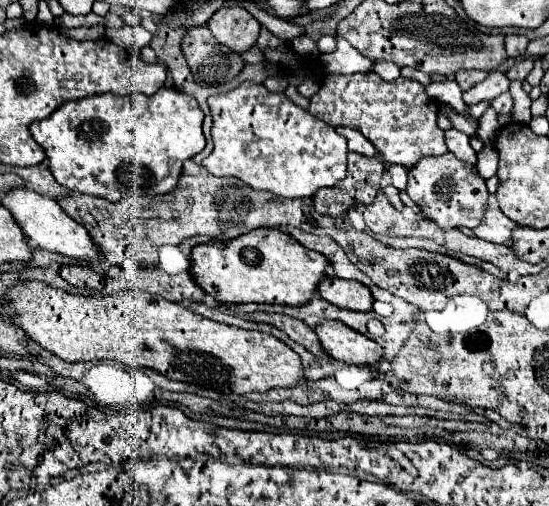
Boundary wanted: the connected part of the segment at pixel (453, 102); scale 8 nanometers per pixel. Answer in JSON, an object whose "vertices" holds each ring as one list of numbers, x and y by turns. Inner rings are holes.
{"vertices":[[443,81,443,83,429,83,425,87,427,95,431,95,435,101,449,103,457,113,461,113,465,119,471,119,469,115,469,105,463,103,461,99,461,89,455,81]]}

